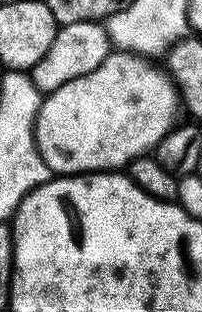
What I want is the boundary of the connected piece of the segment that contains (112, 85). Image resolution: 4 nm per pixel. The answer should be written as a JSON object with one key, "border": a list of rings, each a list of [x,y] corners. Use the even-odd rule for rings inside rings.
{"border":[[[115,50],[99,67],[92,69],[92,73],[84,73],[84,77],[76,77],[76,81],[68,81],[68,85],[49,92],[43,98],[42,107],[38,111],[34,137],[38,140],[38,149],[42,152],[44,161],[49,165],[51,172],[62,177],[73,177],[83,173],[110,173],[115,169],[129,168],[133,159],[139,159],[140,156],[153,152],[157,148],[160,140],[176,126],[177,119],[174,118],[178,115],[178,107],[180,111],[180,96],[170,77],[163,70],[157,71],[150,63],[153,62],[149,58],[128,51]]]}

